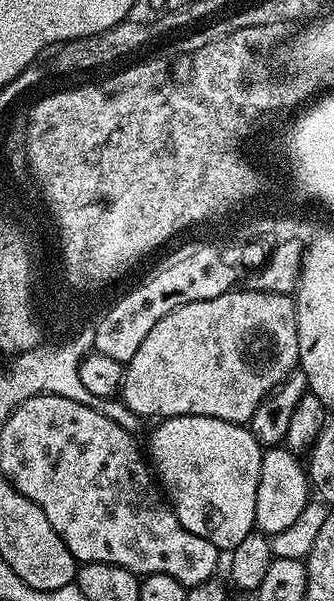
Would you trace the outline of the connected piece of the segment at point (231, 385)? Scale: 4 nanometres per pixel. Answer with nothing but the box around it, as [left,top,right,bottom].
[119,287,300,423]

